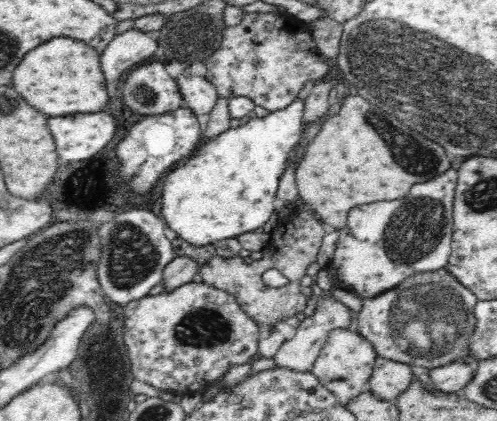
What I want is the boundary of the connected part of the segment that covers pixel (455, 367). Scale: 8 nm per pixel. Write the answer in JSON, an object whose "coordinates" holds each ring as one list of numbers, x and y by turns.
{"coordinates":[[449,363,429,369,429,382,437,391,460,393,463,386,473,378,473,365,467,363]]}

